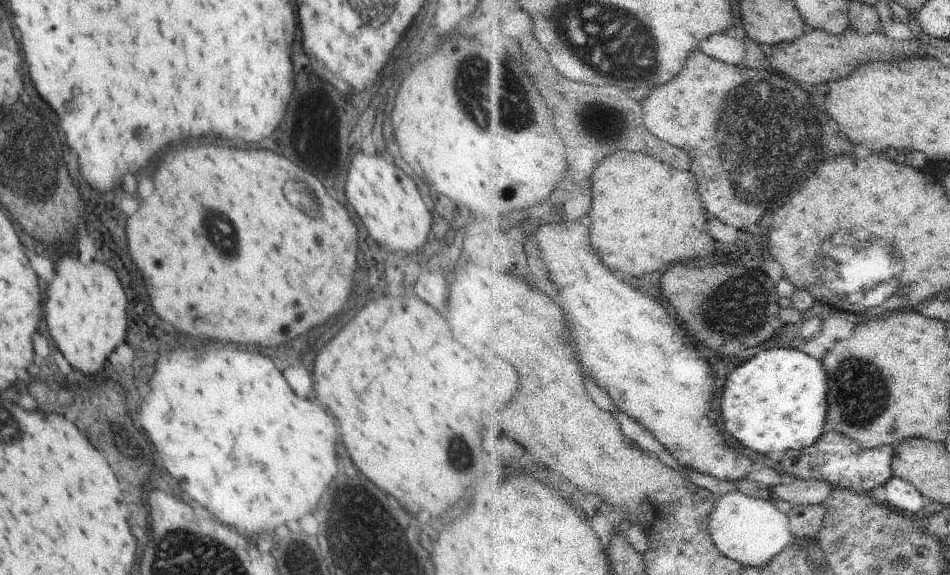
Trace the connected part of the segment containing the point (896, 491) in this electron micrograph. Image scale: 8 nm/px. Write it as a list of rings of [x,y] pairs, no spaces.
[[[898,475],[885,484],[885,489],[887,490],[886,501],[907,514],[922,510],[929,501],[912,482]]]

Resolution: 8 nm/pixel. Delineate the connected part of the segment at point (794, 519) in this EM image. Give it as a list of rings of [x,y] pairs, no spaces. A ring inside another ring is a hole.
[[[796,505],[788,513],[791,529],[798,537],[818,538],[828,509],[824,505]]]

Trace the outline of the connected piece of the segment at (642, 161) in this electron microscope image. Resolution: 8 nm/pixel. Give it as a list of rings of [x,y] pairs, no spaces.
[[[616,151],[616,154],[604,159],[602,164],[599,164],[594,172],[593,180],[595,185],[593,186],[593,206],[592,212],[590,212],[589,218],[593,221],[593,227],[591,228],[593,242],[596,252],[600,253],[604,262],[608,262],[611,269],[619,275],[624,277],[636,276],[640,280],[643,280],[644,274],[654,274],[658,270],[662,270],[666,264],[676,265],[678,262],[686,263],[696,262],[696,258],[704,259],[704,256],[708,256],[708,246],[717,246],[717,240],[712,236],[709,230],[709,222],[712,219],[710,212],[707,209],[706,201],[704,200],[703,194],[701,192],[701,184],[696,173],[690,169],[683,171],[678,167],[675,167],[672,163],[667,163],[666,161],[661,161],[658,157],[654,155],[641,152],[629,152],[629,151]]]

